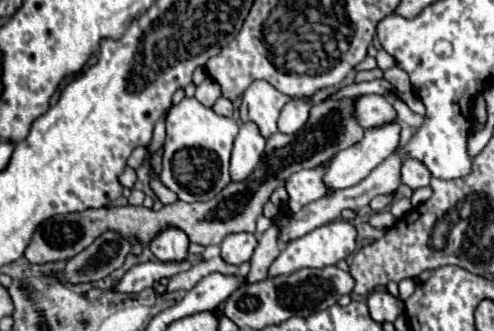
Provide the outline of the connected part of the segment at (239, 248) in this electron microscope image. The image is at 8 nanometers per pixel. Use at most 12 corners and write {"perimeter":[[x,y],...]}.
{"perimeter":[[252,233],[228,235],[220,257],[242,265],[252,257],[258,241]]}

